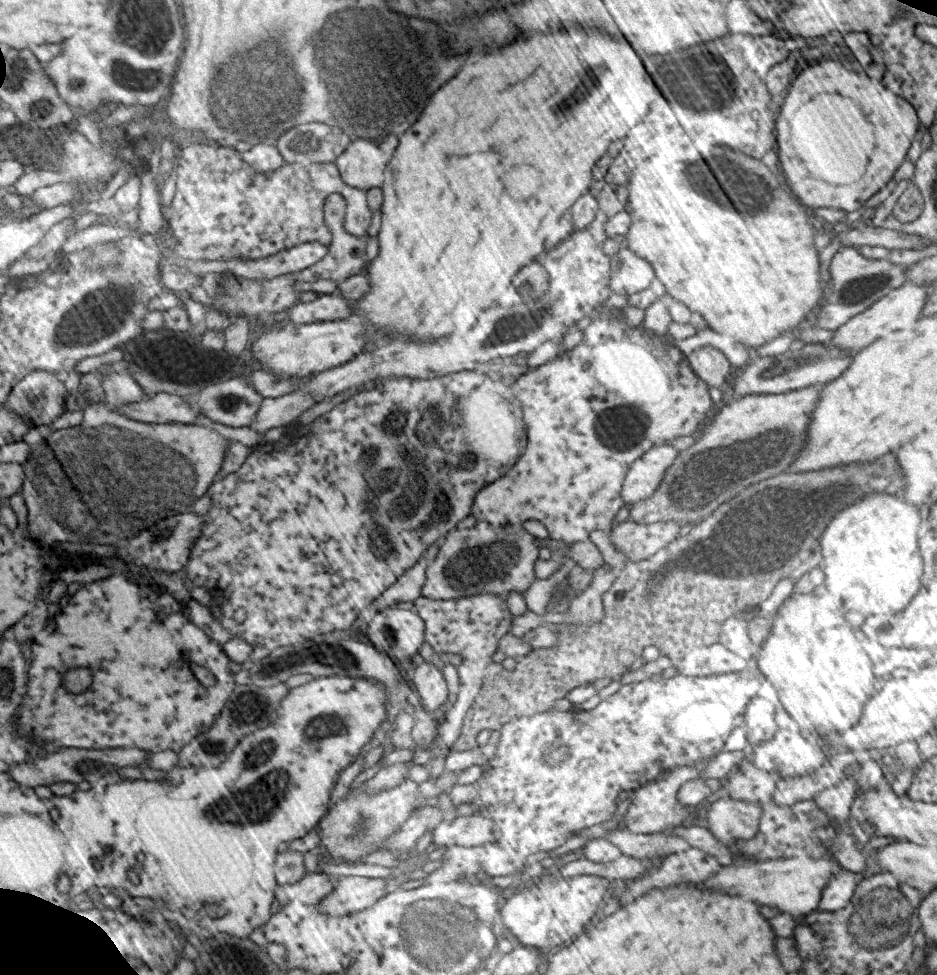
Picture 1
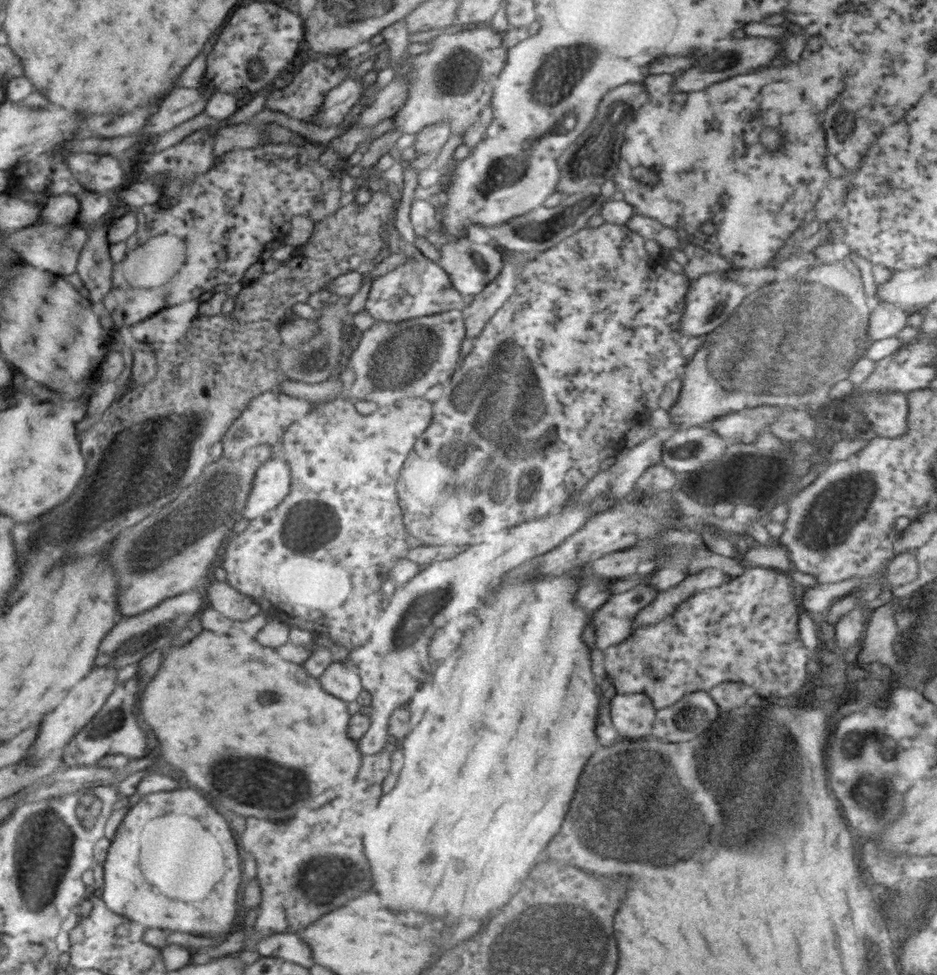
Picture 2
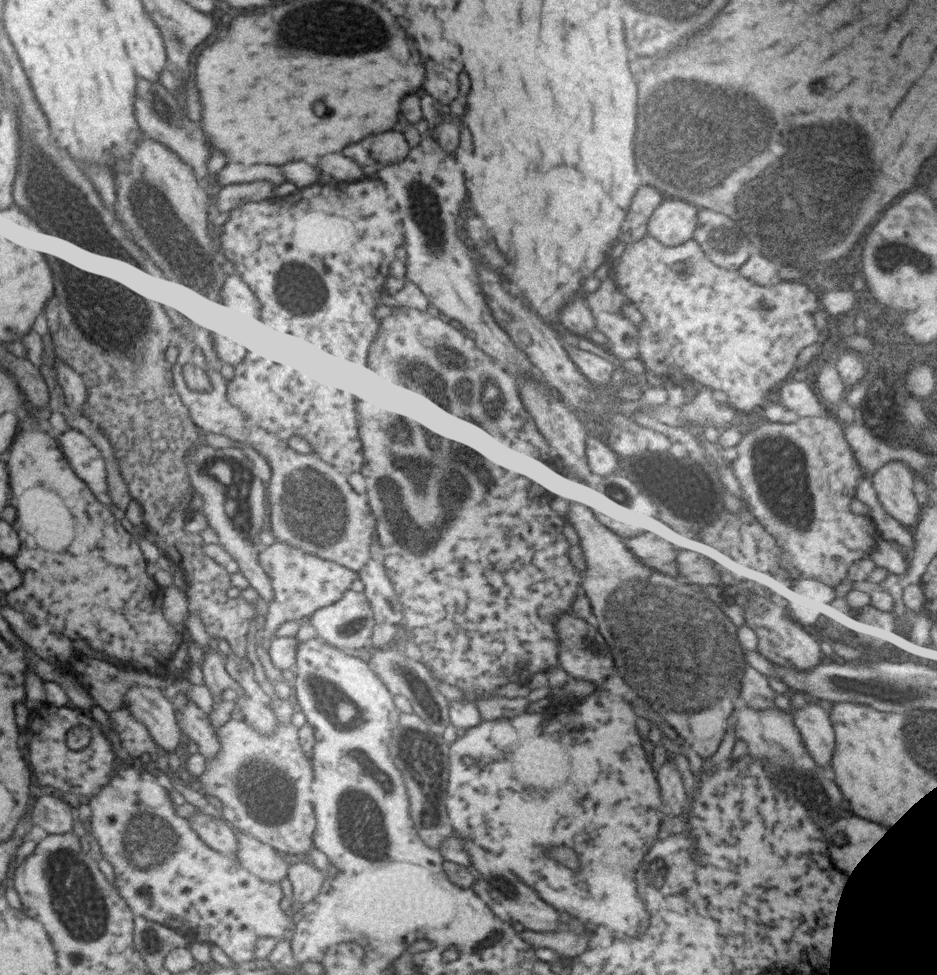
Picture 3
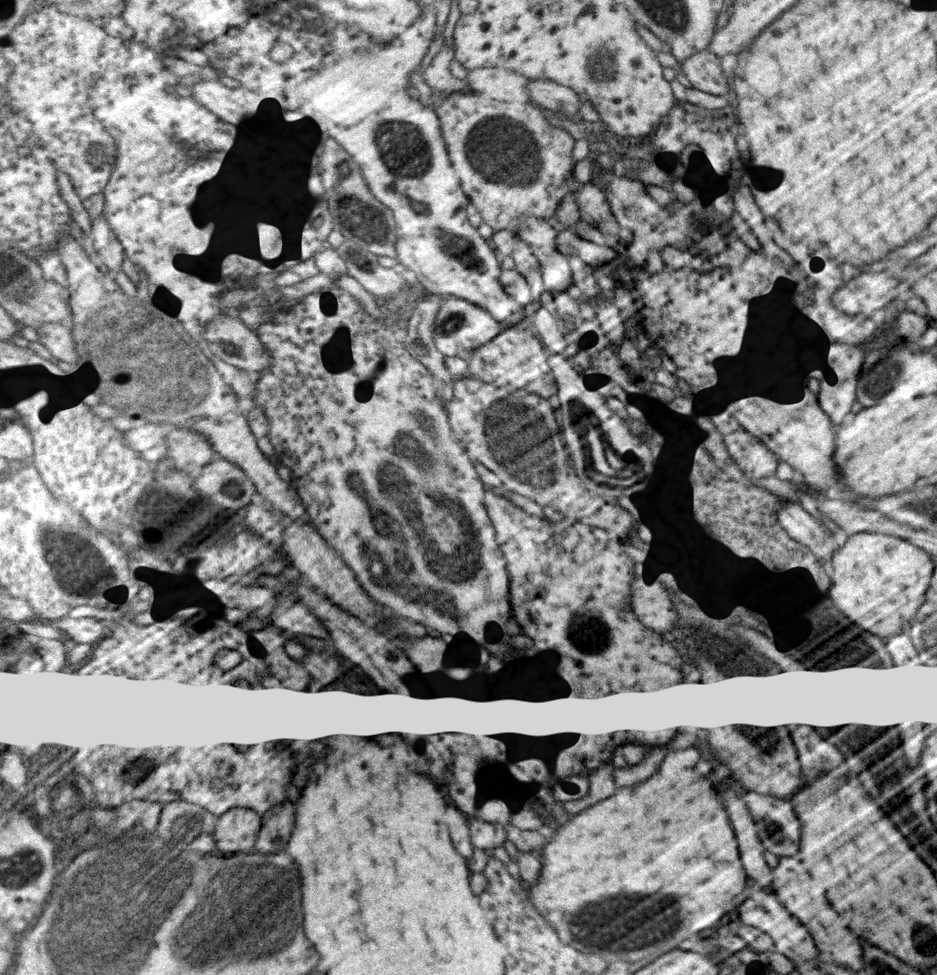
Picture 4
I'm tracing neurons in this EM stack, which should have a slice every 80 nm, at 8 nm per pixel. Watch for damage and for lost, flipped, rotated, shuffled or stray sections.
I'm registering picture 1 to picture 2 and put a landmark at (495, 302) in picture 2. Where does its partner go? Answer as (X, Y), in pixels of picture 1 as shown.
(387, 595)

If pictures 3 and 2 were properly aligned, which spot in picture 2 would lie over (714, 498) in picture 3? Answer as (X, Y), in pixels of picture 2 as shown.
(769, 484)

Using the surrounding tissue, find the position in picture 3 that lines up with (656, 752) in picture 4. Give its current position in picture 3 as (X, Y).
(252, 188)

